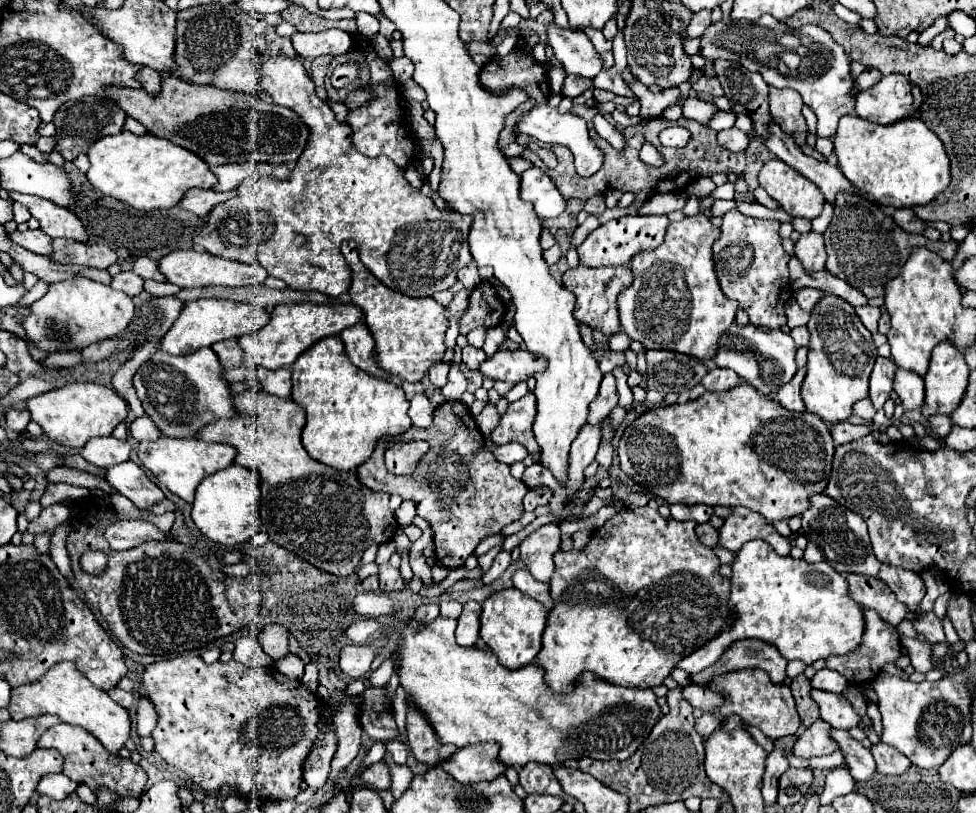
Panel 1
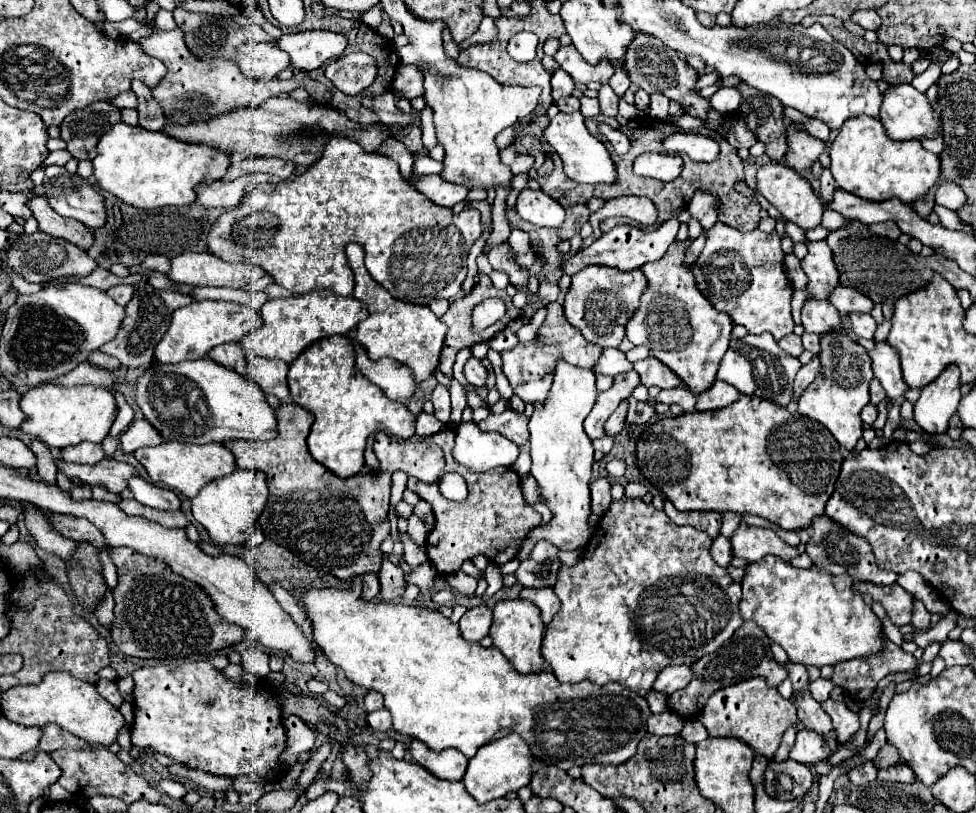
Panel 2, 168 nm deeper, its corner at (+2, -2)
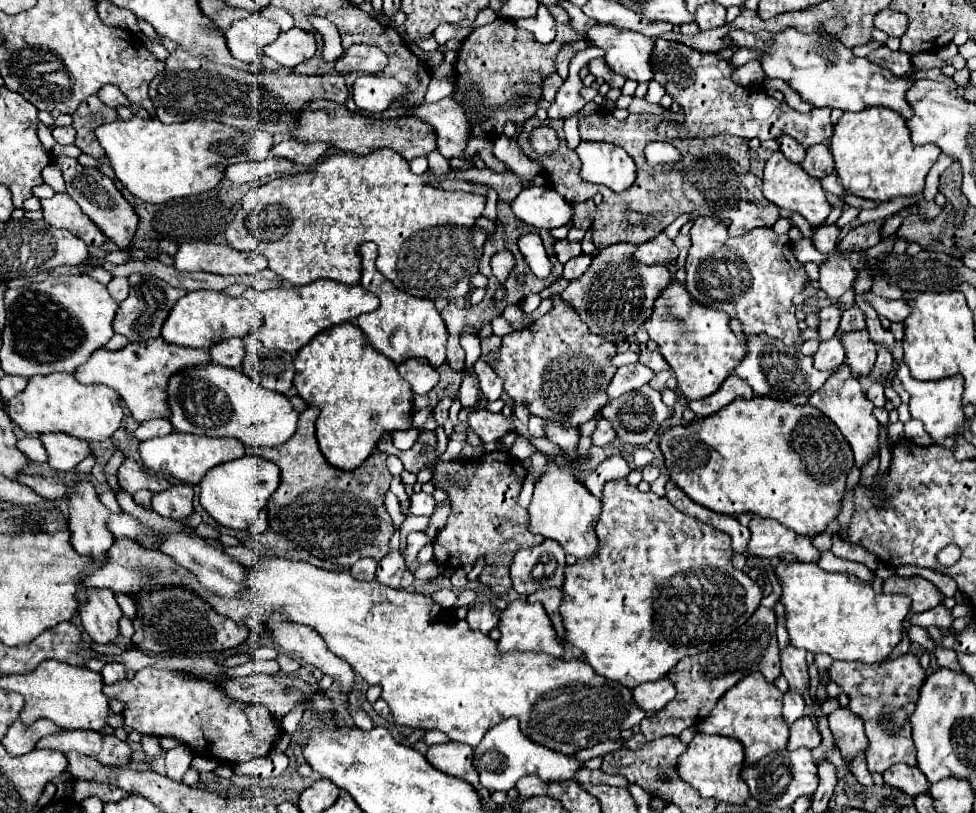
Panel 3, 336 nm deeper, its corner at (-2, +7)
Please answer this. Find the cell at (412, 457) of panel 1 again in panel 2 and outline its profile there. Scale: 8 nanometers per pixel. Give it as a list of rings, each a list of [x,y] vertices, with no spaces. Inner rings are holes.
[[[281,404],[275,410],[277,436],[267,442],[253,440],[229,440],[225,446],[233,452],[239,468],[261,470],[267,476],[269,498],[259,516],[259,526],[265,538],[291,550],[305,564],[349,580],[357,574],[379,572],[381,552],[379,544],[389,536],[389,496],[391,474],[396,470],[405,472],[433,484],[441,478],[445,458],[441,448],[427,442],[399,442],[385,432],[377,432],[373,450],[381,462],[379,474],[355,474],[341,478],[321,466],[307,450],[307,434],[313,424],[313,414],[297,404]]]

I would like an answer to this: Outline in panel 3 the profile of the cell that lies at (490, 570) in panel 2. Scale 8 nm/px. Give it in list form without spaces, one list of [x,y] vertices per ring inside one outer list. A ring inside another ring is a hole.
[[[475,603],[473,607],[469,607],[467,623],[469,623],[471,629],[477,629],[481,633],[489,633],[491,629],[497,627],[499,615],[501,615],[501,611],[495,605],[491,605],[491,603]]]

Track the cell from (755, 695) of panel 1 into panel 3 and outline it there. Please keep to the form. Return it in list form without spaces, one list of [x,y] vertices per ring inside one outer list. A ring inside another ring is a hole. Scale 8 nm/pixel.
[[[753,673],[741,679],[737,687],[729,689],[719,699],[709,719],[705,719],[705,723],[699,723],[697,729],[703,733],[727,735],[737,739],[745,747],[745,765],[753,765],[767,753],[785,749],[789,739],[789,727],[783,721],[781,709],[783,709],[783,693],[773,683],[767,683],[761,673]]]

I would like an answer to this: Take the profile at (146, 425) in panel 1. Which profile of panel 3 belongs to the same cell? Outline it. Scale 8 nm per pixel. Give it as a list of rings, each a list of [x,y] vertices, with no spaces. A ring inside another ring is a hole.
[[[149,419],[145,423],[139,425],[139,429],[135,431],[135,437],[141,441],[153,439],[153,437],[161,437],[161,435],[169,435],[173,431],[173,425],[169,419]]]

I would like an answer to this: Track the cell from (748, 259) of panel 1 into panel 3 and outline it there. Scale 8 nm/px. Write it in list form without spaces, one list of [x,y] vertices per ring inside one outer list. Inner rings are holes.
[[[701,217],[693,223],[691,241],[693,245],[685,261],[685,289],[691,299],[725,311],[731,319],[739,319],[745,339],[763,333],[785,345],[799,347],[803,343],[793,297],[805,289],[809,277],[805,265],[795,259],[787,235],[777,235],[769,227],[757,227],[747,235],[729,237],[725,223]]]

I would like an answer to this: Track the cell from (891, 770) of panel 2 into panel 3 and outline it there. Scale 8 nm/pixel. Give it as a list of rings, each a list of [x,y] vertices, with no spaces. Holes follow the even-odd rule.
[[[903,763],[885,771],[883,779],[889,787],[899,789],[909,797],[929,791],[929,781],[925,779],[925,775],[917,767],[903,767]]]

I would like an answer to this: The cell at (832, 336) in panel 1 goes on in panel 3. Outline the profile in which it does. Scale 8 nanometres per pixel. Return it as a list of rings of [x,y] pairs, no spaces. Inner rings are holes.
[[[841,365],[827,379],[825,387],[821,387],[821,391],[817,391],[813,399],[809,399],[809,403],[817,407],[823,415],[827,415],[841,429],[843,437],[849,441],[855,453],[855,465],[859,469],[863,469],[871,461],[871,457],[879,455],[879,421],[873,417],[873,403],[869,403],[861,383],[851,375],[847,365]]]

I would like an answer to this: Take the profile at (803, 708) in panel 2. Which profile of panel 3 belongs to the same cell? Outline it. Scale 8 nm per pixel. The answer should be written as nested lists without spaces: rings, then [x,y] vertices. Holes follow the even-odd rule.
[[[787,645],[781,649],[781,673],[789,681],[789,689],[803,693],[809,689],[809,671],[805,663],[805,651],[795,649],[793,645]]]

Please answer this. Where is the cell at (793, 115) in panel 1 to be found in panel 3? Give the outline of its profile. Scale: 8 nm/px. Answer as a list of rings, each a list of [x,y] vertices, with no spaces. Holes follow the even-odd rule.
[[[823,143],[809,147],[807,157],[803,161],[803,169],[815,179],[823,179],[823,177],[835,173],[835,165],[833,165],[833,157],[831,157],[829,149]]]

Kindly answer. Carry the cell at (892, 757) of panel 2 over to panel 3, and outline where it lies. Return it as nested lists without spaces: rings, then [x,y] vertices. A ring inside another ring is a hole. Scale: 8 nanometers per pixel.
[[[907,653],[901,655],[899,659],[875,665],[833,661],[829,667],[829,677],[843,689],[843,693],[847,693],[849,697],[847,709],[863,719],[865,733],[869,739],[867,769],[871,773],[883,775],[889,767],[897,763],[905,763],[911,767],[917,765],[917,751],[911,737],[909,717],[915,711],[919,689],[927,677],[925,669],[919,665],[919,657]]]

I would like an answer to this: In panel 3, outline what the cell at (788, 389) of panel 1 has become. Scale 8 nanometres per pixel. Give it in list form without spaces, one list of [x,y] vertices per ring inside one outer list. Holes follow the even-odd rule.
[[[831,337],[827,341],[821,341],[819,345],[819,351],[815,353],[815,367],[817,369],[827,369],[827,371],[833,371],[837,369],[843,361],[845,361],[845,347],[841,343],[841,337]]]

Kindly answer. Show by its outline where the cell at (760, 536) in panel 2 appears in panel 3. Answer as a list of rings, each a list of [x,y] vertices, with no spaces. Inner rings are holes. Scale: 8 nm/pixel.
[[[753,517],[749,523],[751,555],[773,559],[781,553],[793,553],[799,561],[819,561],[821,553],[813,547],[811,539],[805,535],[797,535],[775,519]]]

